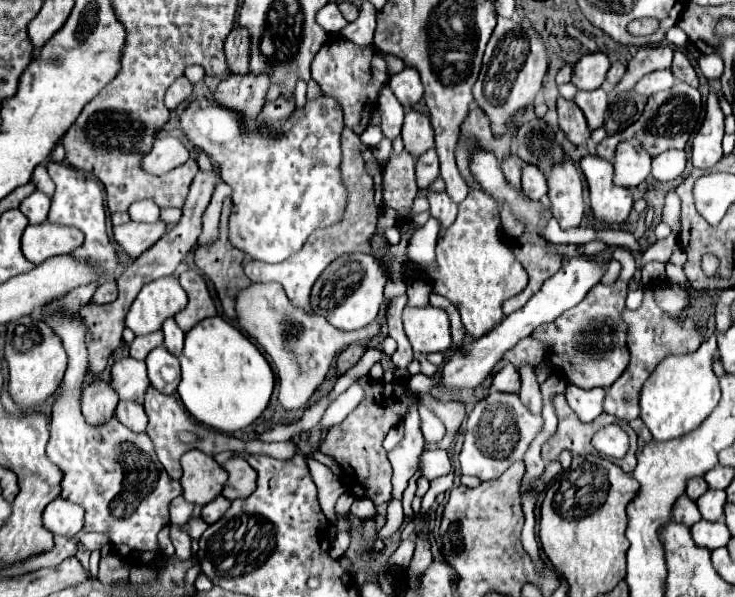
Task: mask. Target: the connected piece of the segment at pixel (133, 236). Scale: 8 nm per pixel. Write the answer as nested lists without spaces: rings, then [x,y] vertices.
[[[129,222],[129,224],[113,228],[113,238],[123,248],[123,252],[131,260],[135,260],[147,248],[151,248],[165,232],[167,232],[167,226],[163,222],[157,222],[157,224]]]

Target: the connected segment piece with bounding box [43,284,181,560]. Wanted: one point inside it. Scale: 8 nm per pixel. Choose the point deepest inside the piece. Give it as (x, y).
(111, 471)

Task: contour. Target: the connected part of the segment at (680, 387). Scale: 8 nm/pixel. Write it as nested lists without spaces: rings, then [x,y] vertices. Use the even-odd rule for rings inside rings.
[[[711,334],[701,348],[685,356],[667,356],[649,376],[641,390],[641,420],[653,434],[653,440],[673,440],[693,432],[719,404],[719,380],[713,374],[713,356],[717,352],[715,334]]]

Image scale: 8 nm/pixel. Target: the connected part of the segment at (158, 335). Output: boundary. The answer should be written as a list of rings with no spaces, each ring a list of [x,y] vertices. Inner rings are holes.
[[[161,330],[151,332],[151,334],[145,334],[145,336],[135,336],[129,354],[131,354],[131,358],[135,358],[135,360],[145,360],[147,354],[149,354],[153,348],[161,346],[161,344],[163,344],[163,332],[161,332]]]

